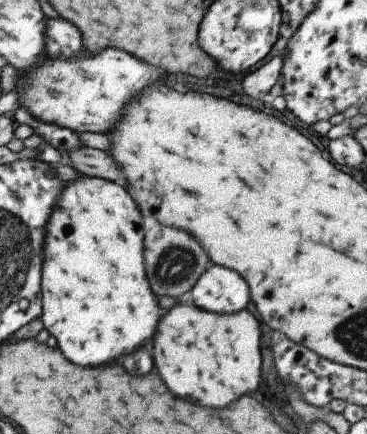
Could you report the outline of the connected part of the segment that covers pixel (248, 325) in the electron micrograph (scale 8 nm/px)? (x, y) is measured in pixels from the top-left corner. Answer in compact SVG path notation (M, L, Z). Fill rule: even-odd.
M177 303L165 311L153 333L153 365L159 371L161 381L173 395L189 399L203 407L225 407L235 397L253 391L259 385L259 323L246 309L229 315L215 315L198 308L195 304Z

